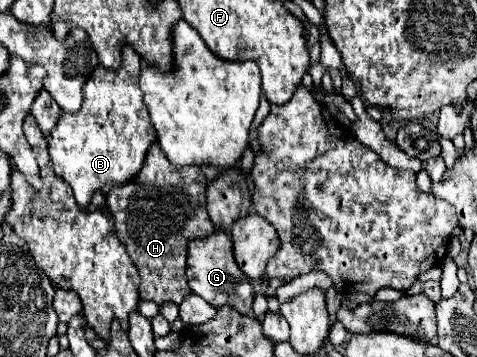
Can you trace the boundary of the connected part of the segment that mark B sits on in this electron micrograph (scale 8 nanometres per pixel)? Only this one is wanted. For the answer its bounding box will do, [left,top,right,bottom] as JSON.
[48,46,156,208]

